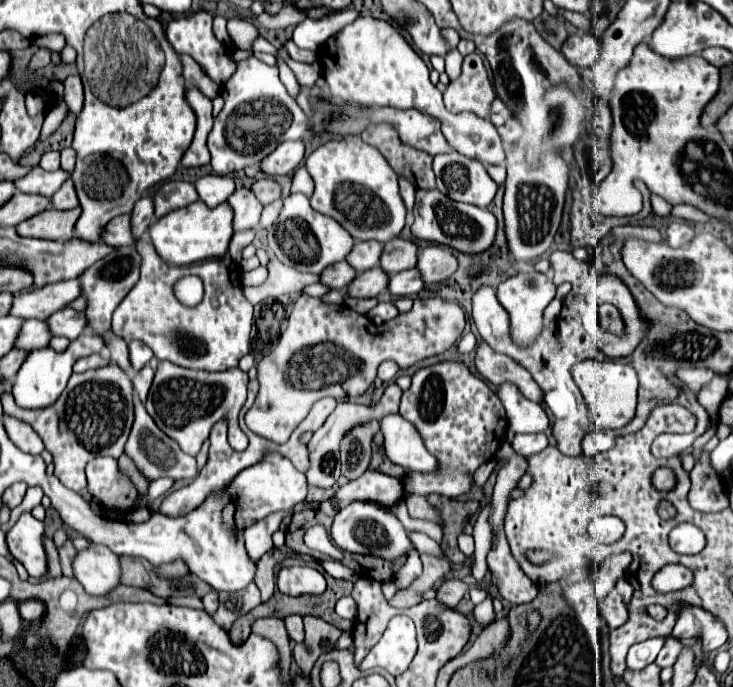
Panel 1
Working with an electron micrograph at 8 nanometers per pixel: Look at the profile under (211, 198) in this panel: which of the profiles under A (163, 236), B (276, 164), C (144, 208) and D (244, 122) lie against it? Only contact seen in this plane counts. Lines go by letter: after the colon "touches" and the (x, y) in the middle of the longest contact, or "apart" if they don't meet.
A: touches (211, 207)
B: apart
C: apart
D: touches (223, 174)

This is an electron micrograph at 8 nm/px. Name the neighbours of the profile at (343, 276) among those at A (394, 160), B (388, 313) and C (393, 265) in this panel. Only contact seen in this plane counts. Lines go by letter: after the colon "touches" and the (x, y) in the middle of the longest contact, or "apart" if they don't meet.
A: apart
B: apart
C: apart

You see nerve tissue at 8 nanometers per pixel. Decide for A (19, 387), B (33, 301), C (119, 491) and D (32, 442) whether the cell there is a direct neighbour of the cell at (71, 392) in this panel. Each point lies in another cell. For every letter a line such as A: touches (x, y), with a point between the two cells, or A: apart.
A: touches (44, 406)
B: apart
C: touches (91, 461)
D: touches (29, 424)

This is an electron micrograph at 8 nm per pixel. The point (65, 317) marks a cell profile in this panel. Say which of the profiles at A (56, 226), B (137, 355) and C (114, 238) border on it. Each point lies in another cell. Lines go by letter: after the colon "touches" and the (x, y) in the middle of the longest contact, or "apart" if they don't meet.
A: apart
B: apart
C: apart

